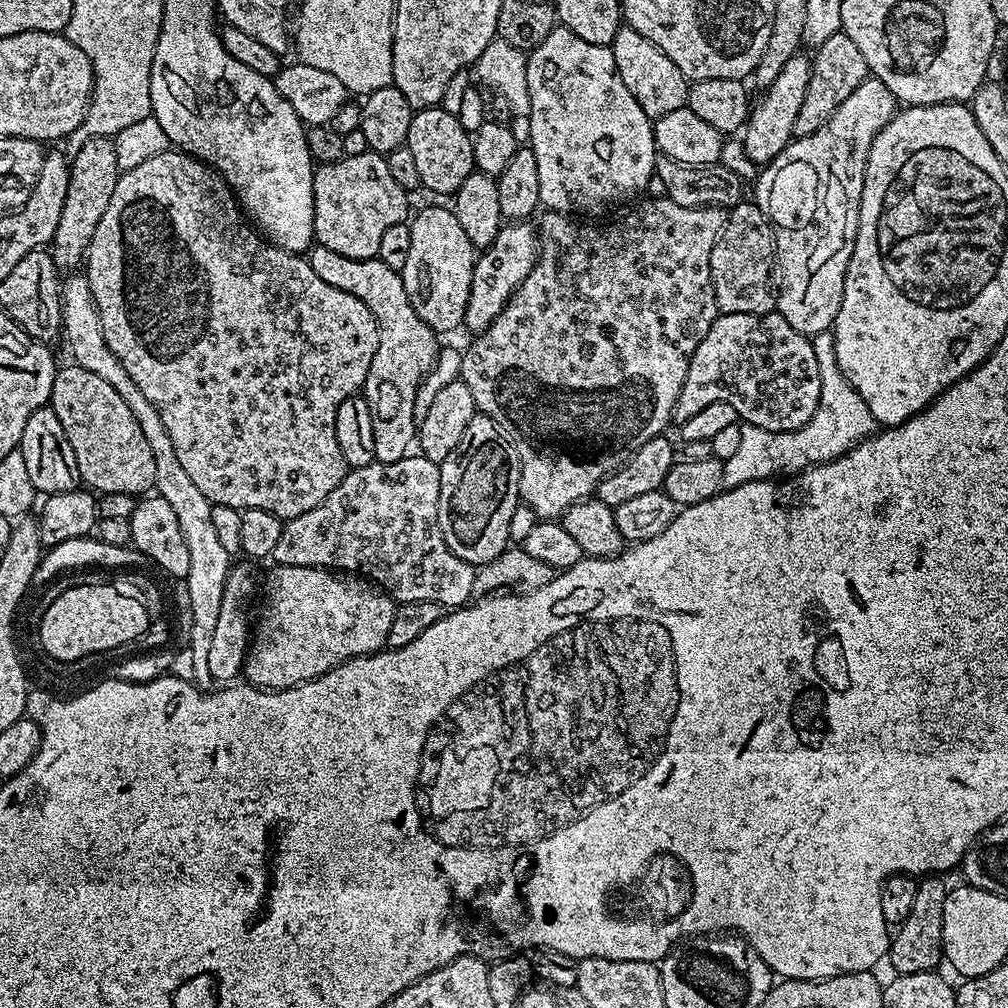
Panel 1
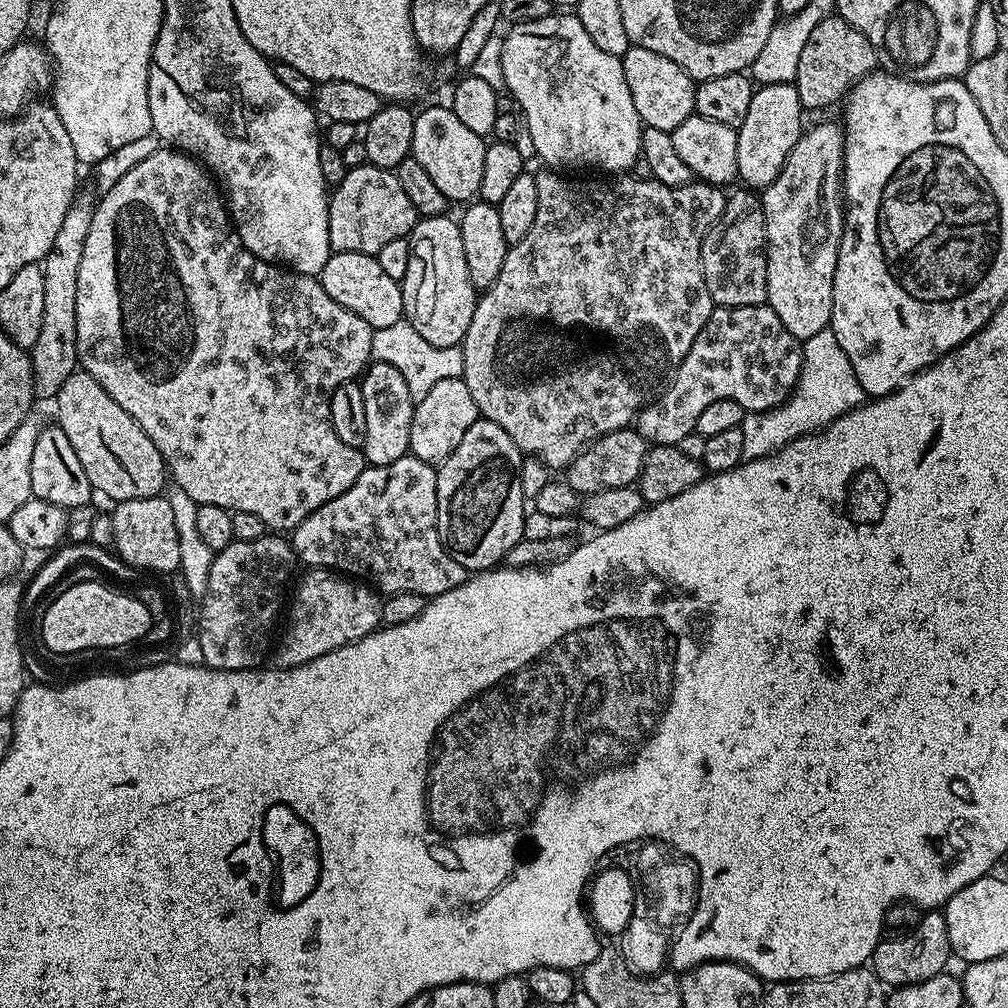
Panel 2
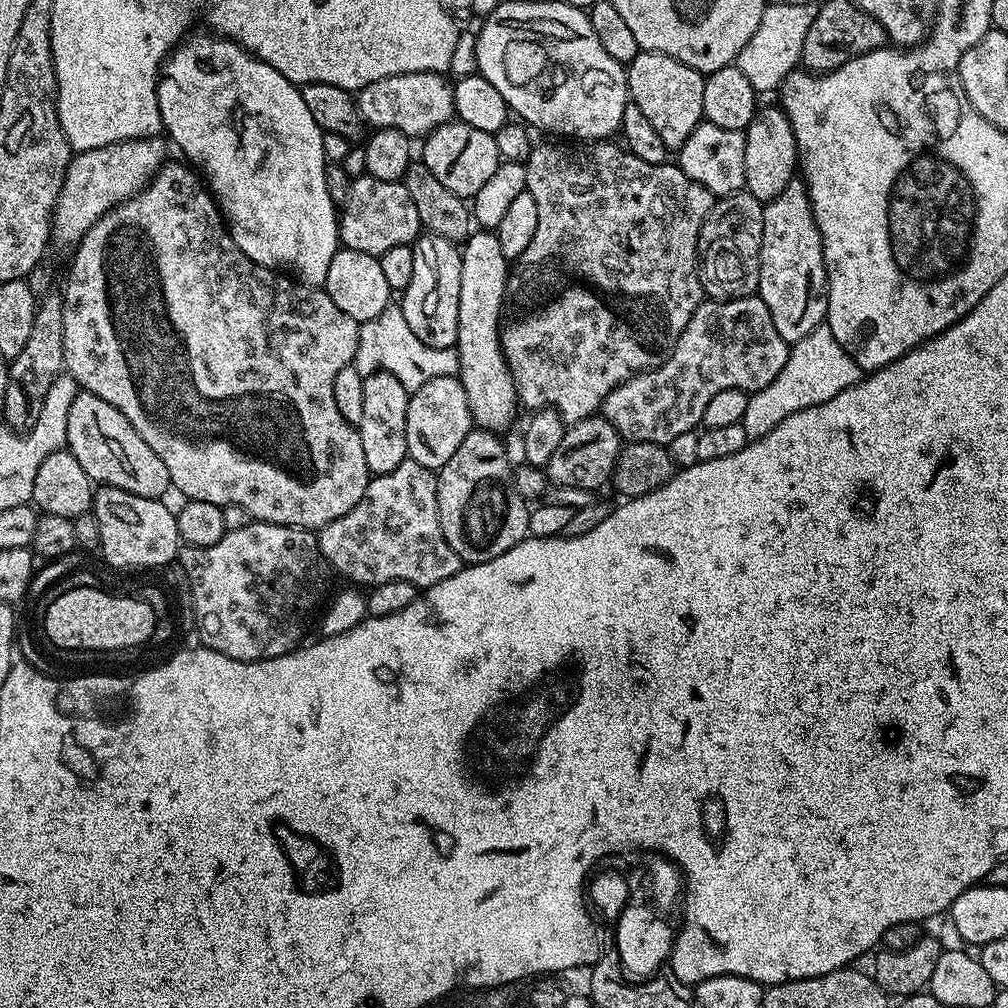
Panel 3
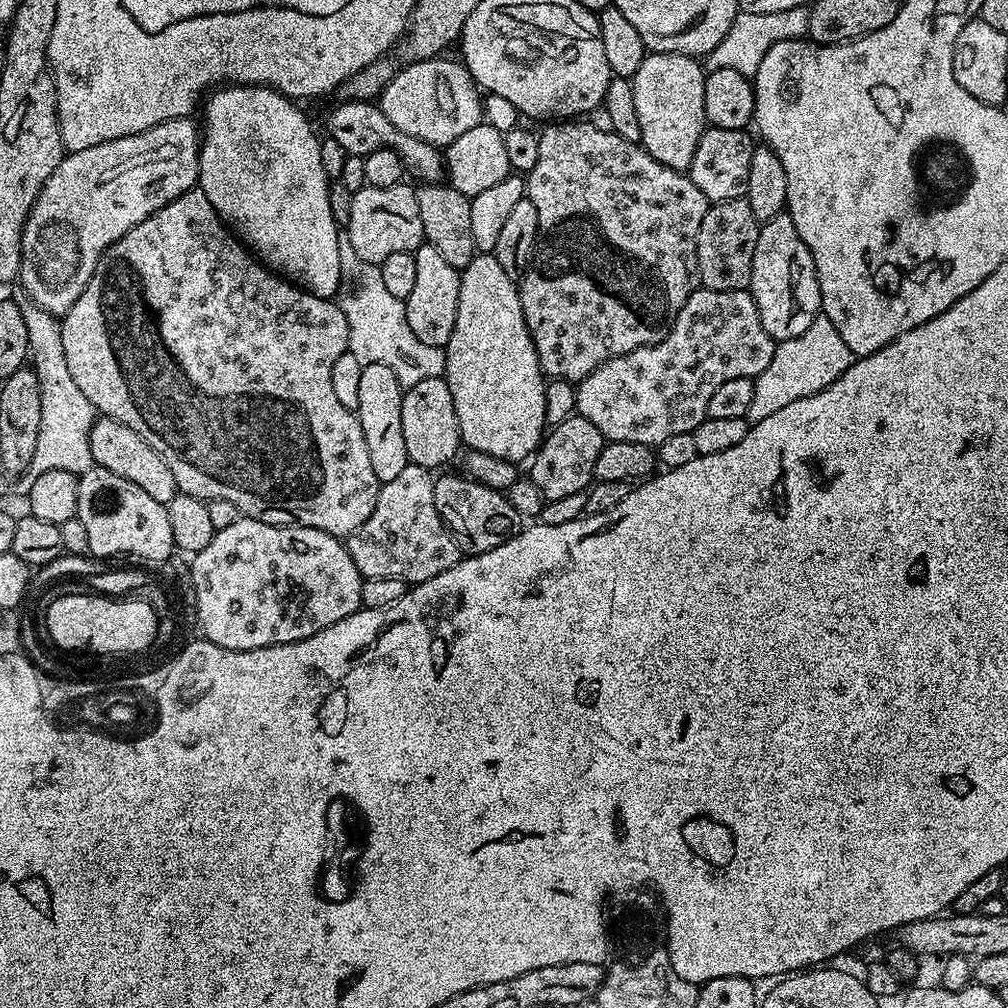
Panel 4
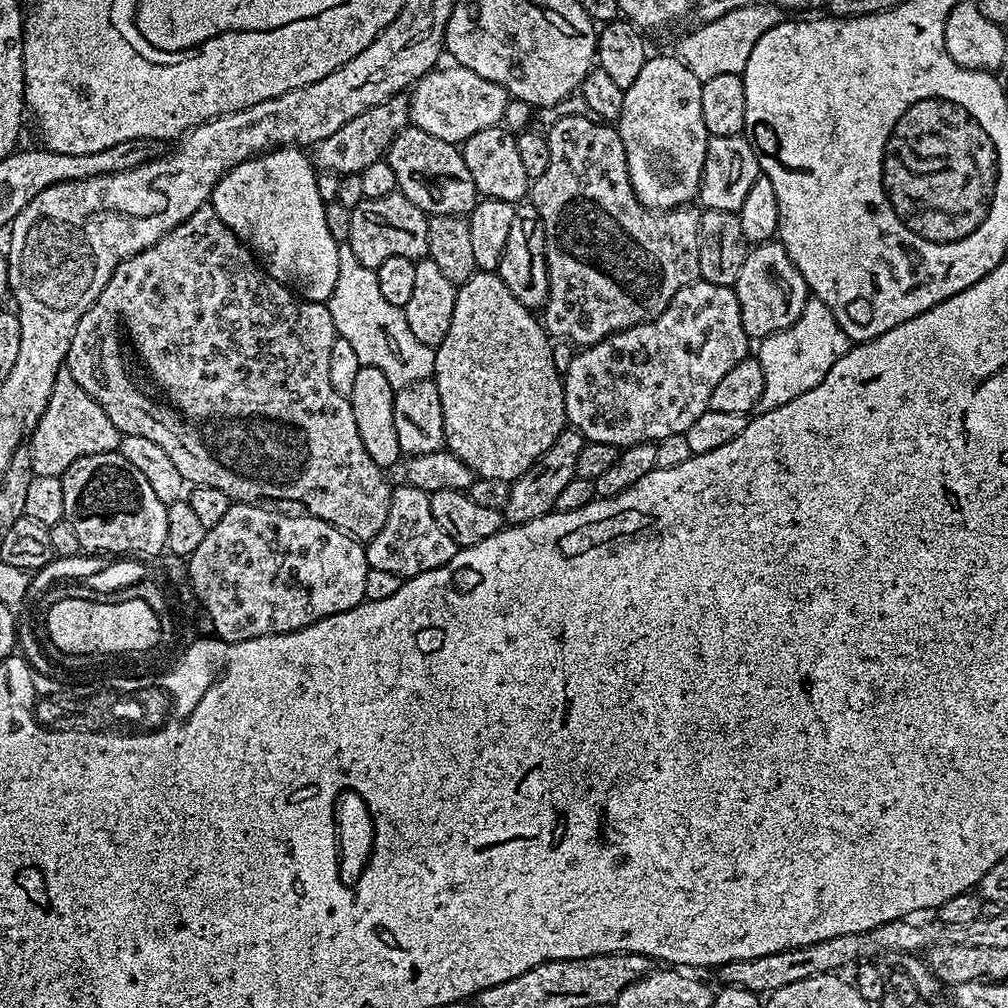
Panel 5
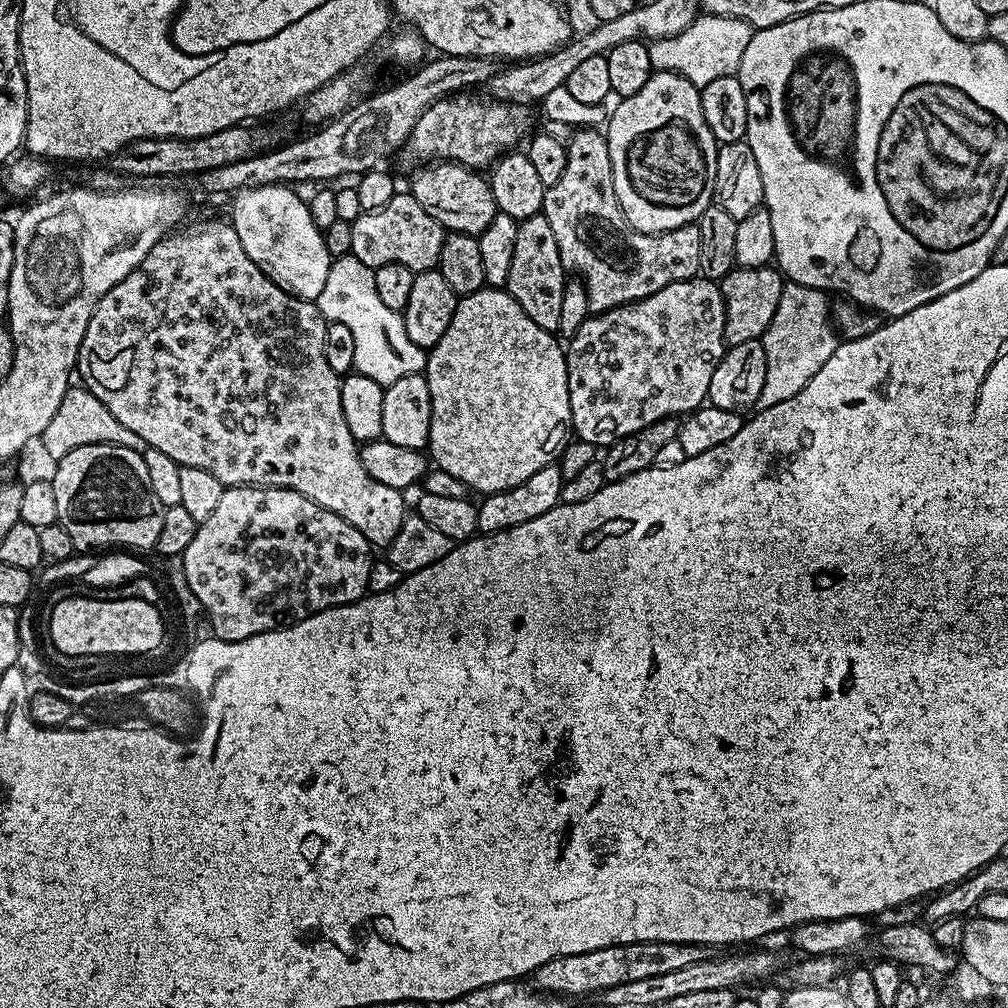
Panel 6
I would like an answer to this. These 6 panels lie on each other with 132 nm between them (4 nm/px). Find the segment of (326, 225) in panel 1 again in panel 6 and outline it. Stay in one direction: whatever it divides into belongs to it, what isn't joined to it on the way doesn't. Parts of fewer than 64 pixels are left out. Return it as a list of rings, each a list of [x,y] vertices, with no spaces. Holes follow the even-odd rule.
[[[398,194],[390,198],[390,202],[386,202],[386,206],[377,212],[361,212],[356,220],[351,221],[351,225],[351,255],[374,270],[387,264],[397,264],[406,266],[414,273],[431,272],[442,254],[442,242],[446,235],[446,229],[434,222],[434,218],[418,206],[411,194]]]

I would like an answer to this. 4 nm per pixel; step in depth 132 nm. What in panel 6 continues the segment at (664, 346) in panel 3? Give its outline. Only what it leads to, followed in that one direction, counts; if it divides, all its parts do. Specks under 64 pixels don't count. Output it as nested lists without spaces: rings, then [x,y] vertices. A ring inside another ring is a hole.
[[[584,128],[581,132],[573,131],[566,145],[565,170],[558,182],[545,187],[542,215],[546,222],[550,222],[550,230],[554,230],[562,266],[569,273],[575,274],[585,286],[589,313],[614,310],[623,304],[636,304],[642,298],[650,298],[650,294],[658,294],[662,286],[693,279],[699,273],[702,258],[702,238],[698,234],[698,223],[693,222],[669,232],[634,230],[634,226],[630,226],[622,214],[614,194],[607,135],[603,131],[595,132],[592,128]]]

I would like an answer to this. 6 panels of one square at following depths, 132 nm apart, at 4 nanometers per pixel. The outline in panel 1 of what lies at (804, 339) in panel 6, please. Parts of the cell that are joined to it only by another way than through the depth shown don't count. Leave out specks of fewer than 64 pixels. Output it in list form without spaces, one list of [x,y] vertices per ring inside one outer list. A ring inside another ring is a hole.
[[[820,332],[814,338],[818,374],[822,390],[818,398],[818,410],[814,418],[793,432],[771,432],[762,426],[741,423],[742,439],[738,450],[730,459],[724,461],[722,482],[725,488],[742,486],[755,480],[775,480],[787,478],[797,472],[805,472],[815,464],[825,464],[839,456],[845,456],[854,445],[860,444],[877,431],[878,425],[870,406],[862,402],[862,394],[850,386],[838,366],[836,351],[832,345],[831,333]]]

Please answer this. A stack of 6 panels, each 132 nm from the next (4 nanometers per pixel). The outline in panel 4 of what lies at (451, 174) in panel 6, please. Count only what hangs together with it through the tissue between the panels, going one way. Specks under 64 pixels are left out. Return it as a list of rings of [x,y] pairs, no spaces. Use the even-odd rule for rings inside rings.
[[[341,99],[341,104],[336,104],[328,112],[324,120],[327,135],[342,145],[350,156],[369,156],[374,150],[389,148],[402,158],[404,171],[413,181],[425,184],[434,184],[443,181],[446,176],[446,156],[435,144],[427,144],[410,134],[402,134],[386,114],[382,114],[379,103],[366,100]]]

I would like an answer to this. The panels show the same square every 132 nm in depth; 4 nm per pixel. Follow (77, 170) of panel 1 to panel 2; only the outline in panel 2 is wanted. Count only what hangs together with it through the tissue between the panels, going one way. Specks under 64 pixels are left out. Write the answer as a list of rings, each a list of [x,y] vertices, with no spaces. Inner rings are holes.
[[[81,191],[73,200],[62,226],[54,237],[54,246],[42,261],[42,328],[38,340],[30,350],[32,358],[32,391],[37,397],[51,401],[62,390],[62,382],[77,371],[76,359],[76,299],[78,298],[78,266],[82,263],[82,246],[86,246],[86,234],[90,234],[94,196]]]

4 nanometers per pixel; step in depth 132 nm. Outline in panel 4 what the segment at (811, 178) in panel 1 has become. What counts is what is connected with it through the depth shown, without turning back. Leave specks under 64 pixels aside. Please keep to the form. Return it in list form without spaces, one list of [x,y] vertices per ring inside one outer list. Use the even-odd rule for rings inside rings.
[[[787,211],[780,212],[774,218],[761,223],[758,246],[754,248],[750,291],[756,303],[758,318],[766,330],[766,334],[777,342],[798,338],[798,334],[802,334],[802,330],[808,329],[810,322],[814,322],[814,318],[821,315],[820,283],[814,266],[814,258],[806,246],[806,242],[802,242],[802,238],[798,238],[798,230],[794,230],[794,222],[788,217]]]

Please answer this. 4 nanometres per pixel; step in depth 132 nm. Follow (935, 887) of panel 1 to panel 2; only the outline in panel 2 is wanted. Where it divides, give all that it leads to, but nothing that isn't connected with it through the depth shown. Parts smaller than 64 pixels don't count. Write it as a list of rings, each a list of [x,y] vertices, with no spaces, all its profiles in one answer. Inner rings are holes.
[[[928,910],[921,915],[917,928],[910,930],[910,934],[881,939],[872,951],[870,967],[881,984],[893,990],[908,984],[926,982],[927,979],[943,973],[949,967],[948,959],[953,959],[953,956],[943,911]]]

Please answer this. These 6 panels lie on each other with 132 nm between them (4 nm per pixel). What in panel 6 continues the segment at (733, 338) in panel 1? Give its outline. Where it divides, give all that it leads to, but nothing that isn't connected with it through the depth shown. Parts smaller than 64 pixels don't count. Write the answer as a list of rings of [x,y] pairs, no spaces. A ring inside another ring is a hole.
[[[714,280],[674,282],[636,304],[589,315],[566,344],[572,432],[586,442],[607,446],[659,420],[696,411],[707,401],[710,378],[725,351],[724,299]]]

